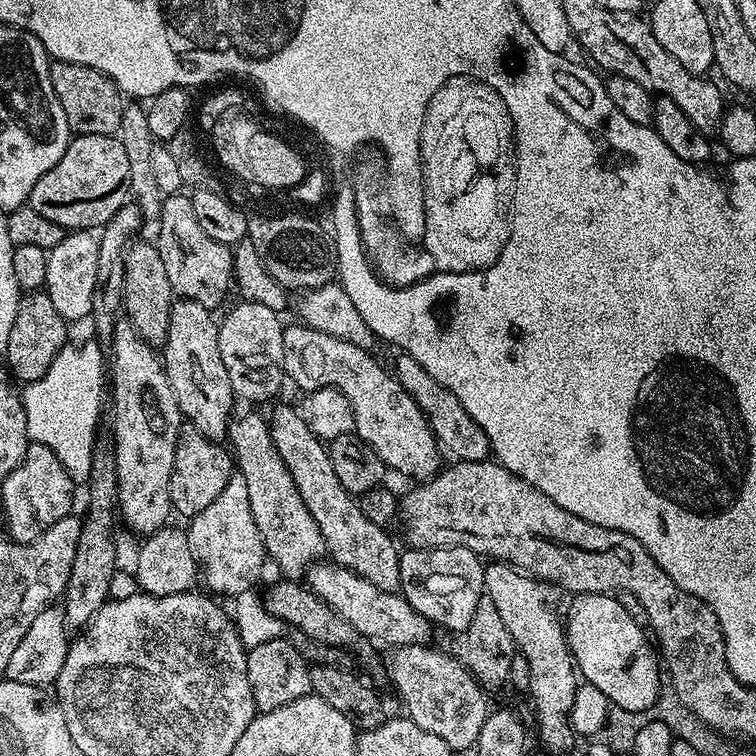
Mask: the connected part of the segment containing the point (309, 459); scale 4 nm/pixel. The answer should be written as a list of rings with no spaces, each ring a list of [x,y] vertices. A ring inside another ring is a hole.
[[[279,404],[275,405],[277,408],[273,410],[272,416],[270,412],[270,427],[274,446],[278,446],[278,454],[282,454],[282,462],[286,462],[286,470],[290,470],[290,474],[294,478],[294,486],[298,486],[298,494],[302,494],[306,508],[310,510],[310,514],[318,522],[318,528],[322,530],[322,538],[328,547],[327,555],[339,567],[349,568],[356,576],[366,578],[366,582],[370,582],[378,590],[393,594],[399,593],[401,549],[396,548],[395,542],[384,533],[387,531],[381,525],[370,522],[370,518],[366,518],[366,514],[360,509],[359,499],[348,493],[338,482],[338,477],[334,474],[329,445],[312,433],[307,419],[301,413],[299,416],[290,405]]]

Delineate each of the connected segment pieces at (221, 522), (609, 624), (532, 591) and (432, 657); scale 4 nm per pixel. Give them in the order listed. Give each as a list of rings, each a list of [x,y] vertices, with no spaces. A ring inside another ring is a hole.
[[[233,474],[230,482],[226,482],[226,490],[222,490],[222,494],[218,494],[218,498],[214,498],[206,510],[191,517],[189,524],[192,525],[187,525],[186,528],[188,540],[192,543],[192,553],[202,569],[203,587],[212,594],[225,592],[228,598],[249,591],[255,585],[252,583],[255,582],[260,567],[266,564],[266,553],[264,541],[257,538],[256,523],[243,477]],[[228,536],[241,536],[244,540],[228,540]]]
[[[586,592],[577,595],[575,600],[578,607],[584,608],[583,679],[596,686],[606,696],[609,705],[622,710],[646,710],[659,698],[662,683],[662,664],[658,659],[657,649],[650,643],[649,633],[640,628],[638,622],[634,622],[634,618],[630,618],[630,614],[626,614],[626,610],[620,605],[619,599],[615,595]]]
[[[492,562],[484,570],[484,590],[490,602],[494,602],[502,622],[506,622],[506,630],[510,630],[510,638],[514,638],[517,653],[522,657],[528,674],[527,691],[532,692],[532,706],[536,710],[536,732],[545,750],[570,751],[578,741],[571,722],[571,707],[578,687],[578,664],[572,661],[564,628],[552,609],[553,589],[512,564]]]
[[[401,644],[395,649],[396,653],[392,656],[392,678],[396,682],[396,692],[404,699],[407,719],[422,726],[422,730],[430,730],[430,734],[438,734],[438,738],[442,738],[442,742],[446,742],[453,750],[471,749],[490,711],[488,700],[484,697],[485,689],[459,659],[456,661],[454,657],[432,647]]]

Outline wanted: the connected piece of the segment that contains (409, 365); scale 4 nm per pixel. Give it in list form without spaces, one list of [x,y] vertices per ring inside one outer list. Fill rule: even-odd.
[[[405,355],[403,359],[404,361],[394,368],[396,381],[406,390],[406,394],[410,394],[410,398],[414,398],[414,402],[418,402],[437,441],[447,451],[449,448],[456,460],[489,459],[492,447],[486,438],[486,430],[482,430],[482,426],[478,426],[478,422],[474,422],[474,418],[466,414],[466,406],[462,406],[462,402],[454,398],[454,394],[446,390],[442,382],[434,382],[432,375],[413,356]]]

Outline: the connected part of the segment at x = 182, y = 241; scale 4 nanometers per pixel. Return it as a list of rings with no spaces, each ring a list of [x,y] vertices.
[[[184,192],[164,198],[157,225],[158,238],[154,243],[162,256],[175,295],[196,301],[208,309],[217,309],[234,282],[231,247],[215,241],[203,230],[195,217],[192,199]]]

